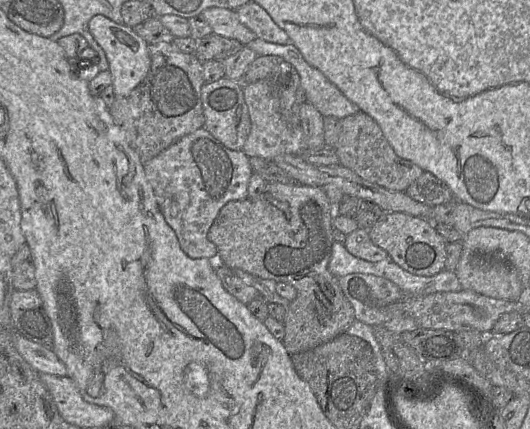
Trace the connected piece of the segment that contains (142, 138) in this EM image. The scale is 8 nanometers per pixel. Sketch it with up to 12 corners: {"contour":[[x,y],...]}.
{"contour":[[148,45],[127,97],[142,165],[203,127],[202,62]]}

